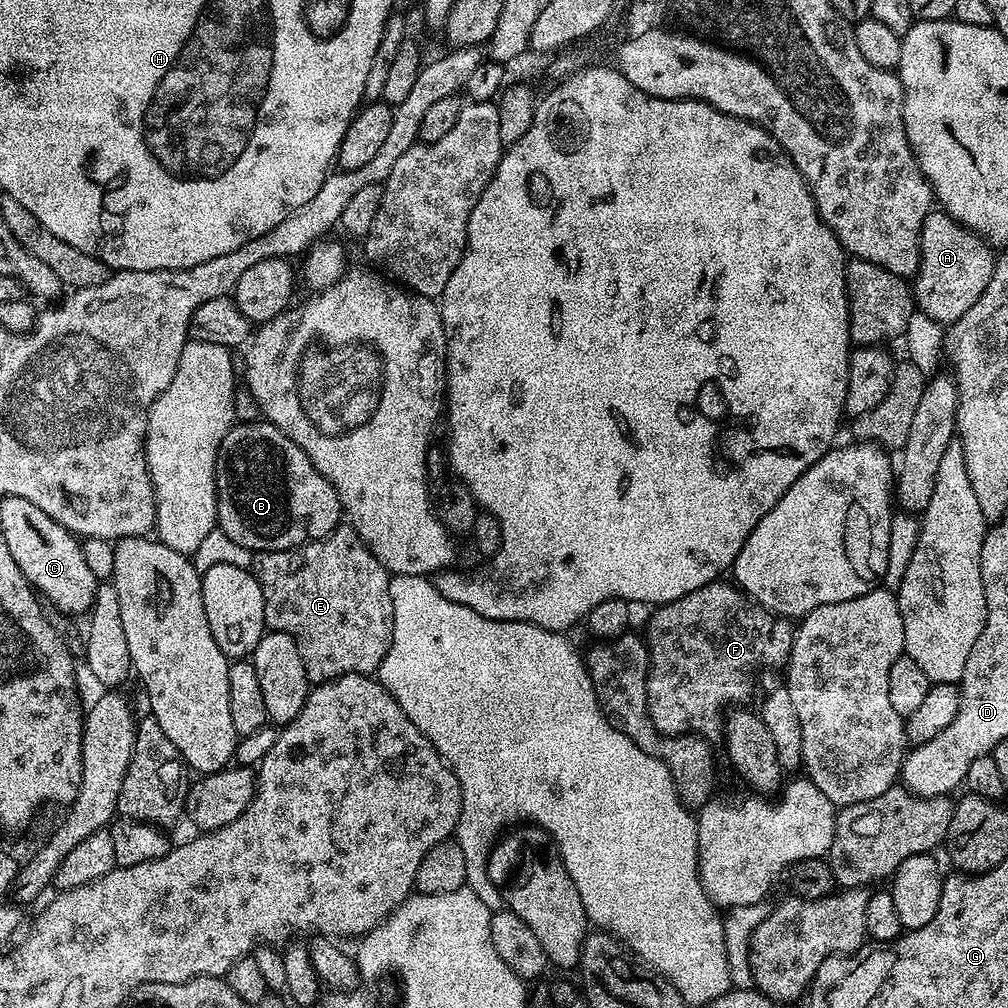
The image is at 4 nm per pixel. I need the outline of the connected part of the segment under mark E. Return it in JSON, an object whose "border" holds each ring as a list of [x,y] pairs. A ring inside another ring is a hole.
{"border":[[[342,522],[329,536],[323,536],[321,540],[309,540],[299,548],[284,548],[280,552],[255,553],[254,575],[264,595],[265,625],[273,632],[285,632],[290,634],[290,638],[294,638],[294,642],[298,646],[298,654],[302,654],[304,659],[306,674],[313,685],[322,684],[325,680],[336,680],[351,672],[359,676],[366,676],[379,669],[388,653],[394,630],[394,602],[390,602],[390,573],[382,566],[382,562],[378,562],[378,558],[374,558],[372,551],[364,545],[364,540],[352,529],[351,524]]]}

